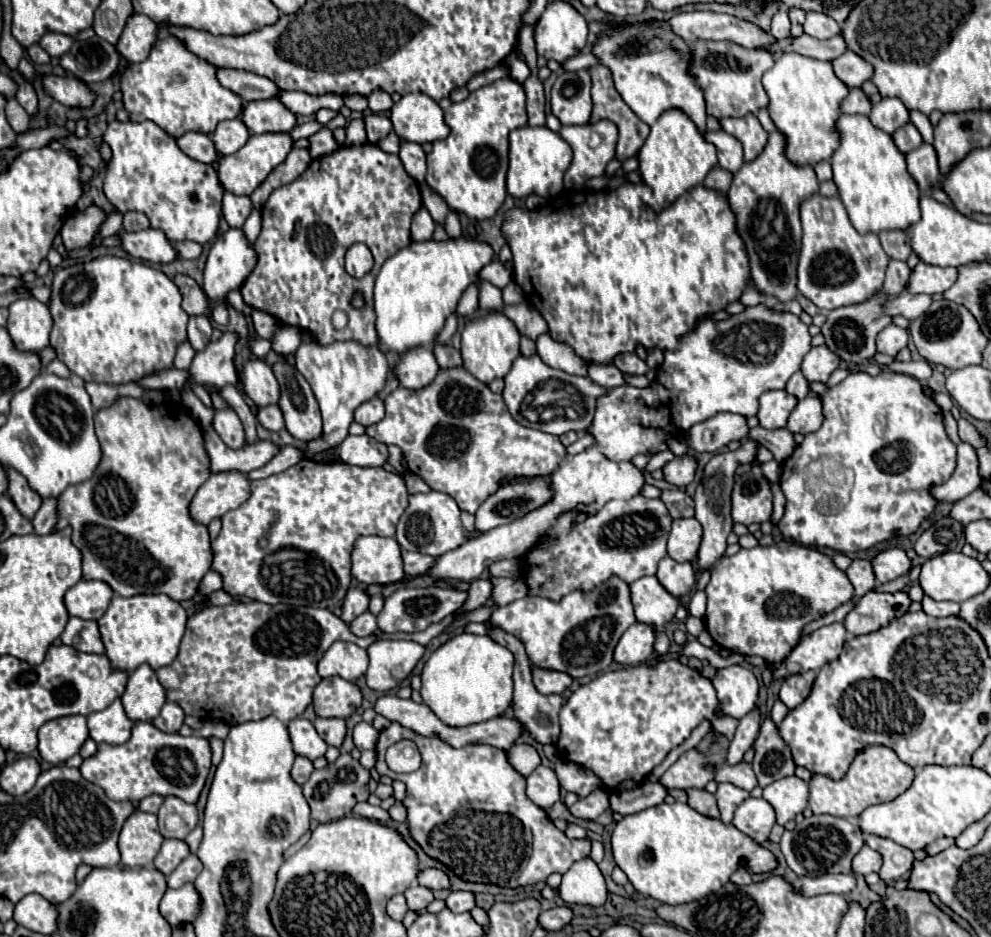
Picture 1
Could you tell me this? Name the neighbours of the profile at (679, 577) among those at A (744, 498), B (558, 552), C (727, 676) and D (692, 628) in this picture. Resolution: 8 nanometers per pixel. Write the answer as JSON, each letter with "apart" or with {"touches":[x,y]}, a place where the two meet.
{"A":"apart","B":{"touches":[658,564]},"C":"apart","D":"apart"}

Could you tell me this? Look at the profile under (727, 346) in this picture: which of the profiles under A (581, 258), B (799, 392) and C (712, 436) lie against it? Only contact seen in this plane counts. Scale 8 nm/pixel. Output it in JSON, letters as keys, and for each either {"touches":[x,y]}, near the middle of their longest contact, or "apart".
{"A":{"touches":[682,337]},"B":{"touches":[789,378]},"C":{"touches":[716,414]}}

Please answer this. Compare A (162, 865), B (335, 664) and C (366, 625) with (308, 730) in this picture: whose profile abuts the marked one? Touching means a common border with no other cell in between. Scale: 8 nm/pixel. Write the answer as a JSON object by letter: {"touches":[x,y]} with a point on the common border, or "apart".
{"A":"apart","B":"apart","C":"apart"}

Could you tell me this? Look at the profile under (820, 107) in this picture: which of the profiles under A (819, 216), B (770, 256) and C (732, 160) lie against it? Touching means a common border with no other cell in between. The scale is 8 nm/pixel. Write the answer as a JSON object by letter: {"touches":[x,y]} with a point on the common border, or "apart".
{"A":"apart","B":{"touches":[785,151]},"C":"apart"}

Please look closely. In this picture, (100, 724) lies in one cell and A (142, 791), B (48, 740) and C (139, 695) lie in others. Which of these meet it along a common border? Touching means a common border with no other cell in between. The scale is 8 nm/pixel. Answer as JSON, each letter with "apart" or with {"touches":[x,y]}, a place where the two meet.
{"A":{"touches":[122,742]},"B":{"touches":[87,726]},"C":{"touches":[125,711]}}

